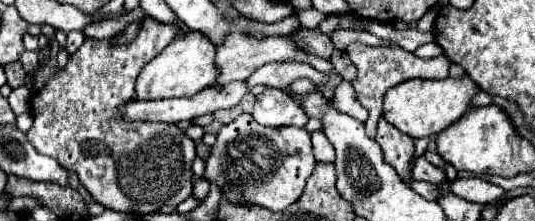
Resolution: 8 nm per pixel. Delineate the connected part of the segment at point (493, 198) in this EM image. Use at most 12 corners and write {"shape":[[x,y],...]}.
{"shape":[[484,179],[452,181],[454,195],[472,203],[496,203],[504,189]]}

